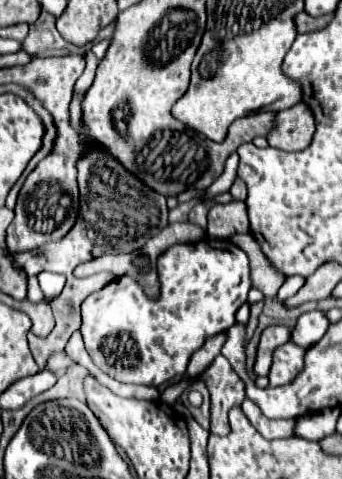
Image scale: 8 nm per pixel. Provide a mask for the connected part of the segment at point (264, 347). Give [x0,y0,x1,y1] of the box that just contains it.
[258,326,290,374]

